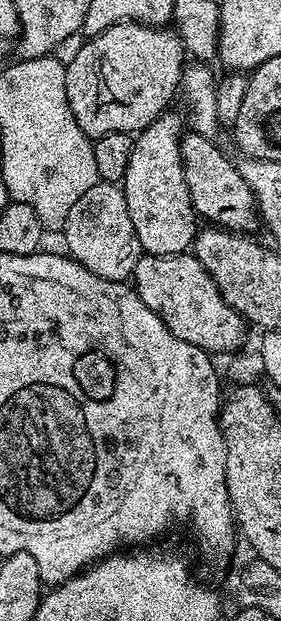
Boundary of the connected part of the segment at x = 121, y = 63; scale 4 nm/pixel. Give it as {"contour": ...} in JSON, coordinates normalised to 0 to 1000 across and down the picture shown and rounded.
{"contour":[[[459,29],[299,66],[267,92],[235,98],[231,138],[246,177],[260,177],[260,190],[274,190],[274,203],[288,203],[302,217],[349,222],[420,213],[491,216],[612,172],[609,159],[641,147],[658,111],[658,79],[633,52],[594,42],[498,39]]]}

